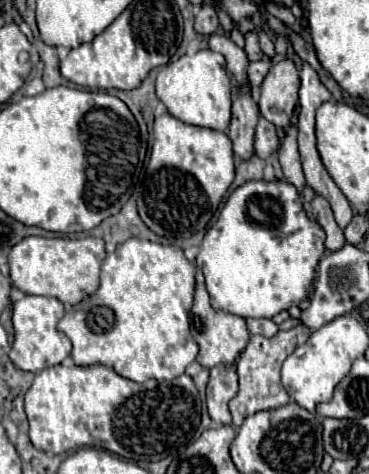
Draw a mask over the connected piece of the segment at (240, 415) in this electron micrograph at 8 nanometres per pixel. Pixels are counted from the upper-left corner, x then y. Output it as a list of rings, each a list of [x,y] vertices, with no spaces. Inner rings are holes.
[[[296,326],[288,332],[278,332],[274,338],[262,338],[262,336],[250,338],[246,350],[236,360],[238,394],[228,404],[234,426],[240,426],[244,422],[244,418],[250,414],[288,404],[288,394],[280,384],[280,368],[282,368],[282,362],[294,352],[294,348],[306,338],[308,338],[306,326]]]

